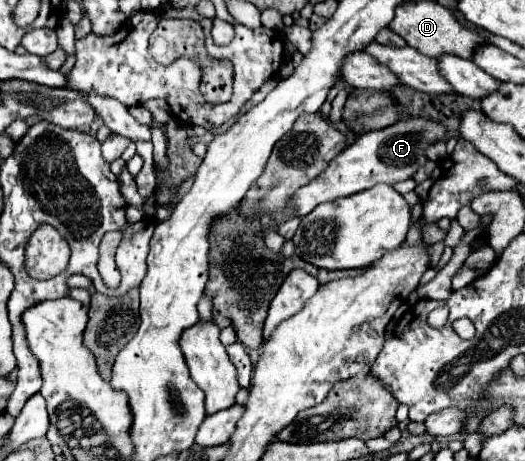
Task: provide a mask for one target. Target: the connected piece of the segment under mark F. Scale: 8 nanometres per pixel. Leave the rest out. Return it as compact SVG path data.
M427 118L399 120L393 126L359 136L359 140L355 140L347 150L343 150L335 160L331 160L327 170L323 170L323 174L319 174L315 182L309 182L307 186L303 186L303 190L295 192L295 198L291 198L291 206L295 206L295 216L303 218L317 204L351 196L375 184L397 184L401 180L411 178L417 172L417 168L421 168L427 162L423 154L425 148L441 140L443 136L445 128Z

